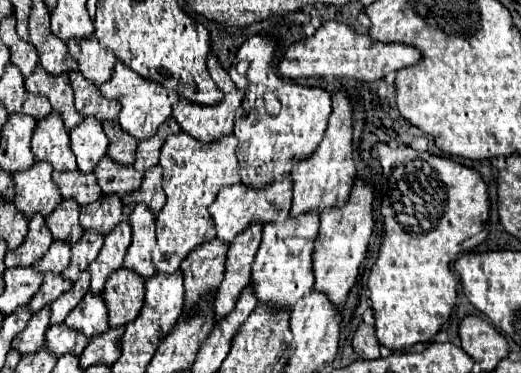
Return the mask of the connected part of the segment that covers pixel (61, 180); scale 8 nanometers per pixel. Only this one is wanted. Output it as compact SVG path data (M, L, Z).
M79 170L61 174L53 172L53 182L59 186L63 200L75 200L79 206L93 204L101 198L101 188L93 174L79 174Z

